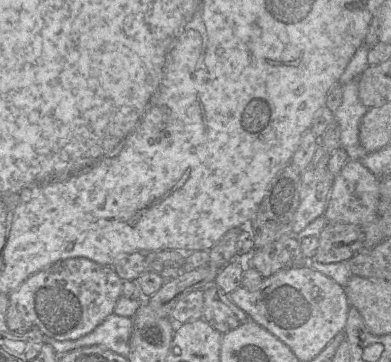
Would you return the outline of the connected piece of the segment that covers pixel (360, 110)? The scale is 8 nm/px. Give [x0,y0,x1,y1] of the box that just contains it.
[334,80,367,161]

